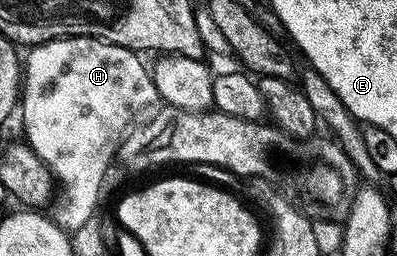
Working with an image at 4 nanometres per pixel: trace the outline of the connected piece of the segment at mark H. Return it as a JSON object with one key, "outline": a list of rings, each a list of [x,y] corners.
{"outline":[[[64,36],[61,40],[49,40],[43,44],[33,45],[27,52],[30,53],[27,56],[25,53],[24,56],[24,83],[20,88],[20,112],[22,108],[22,128],[26,131],[25,143],[30,145],[33,152],[45,162],[48,170],[54,175],[55,181],[60,187],[60,200],[62,196],[62,212],[64,215],[72,215],[74,208],[87,208],[85,210],[87,213],[97,213],[99,211],[97,209],[98,203],[100,203],[100,182],[103,181],[104,172],[108,170],[111,164],[115,163],[119,141],[121,141],[127,129],[135,123],[135,121],[133,122],[134,115],[137,112],[144,111],[153,100],[159,99],[151,69],[147,65],[146,68],[142,65],[143,57],[139,53],[124,46],[109,44],[108,41],[100,40],[96,36]]]}

